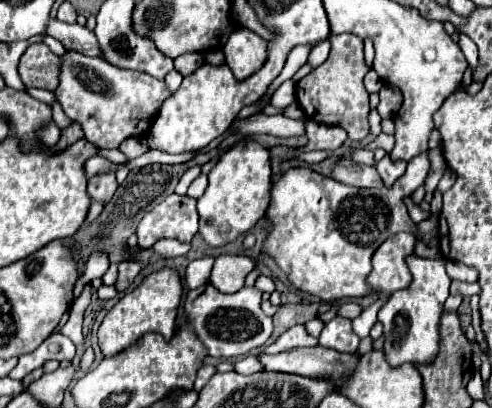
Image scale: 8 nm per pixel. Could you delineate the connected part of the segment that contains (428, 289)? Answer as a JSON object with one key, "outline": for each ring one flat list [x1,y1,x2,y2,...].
{"outline":[[415,253,405,257,411,283,409,287,395,291,387,297,383,307,379,309,379,321,385,327,385,355,393,367,403,363,429,363,437,355,439,345,439,319,443,311,443,303,449,297,451,279,445,273,445,259,425,259]]}

